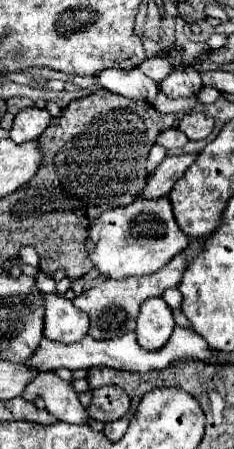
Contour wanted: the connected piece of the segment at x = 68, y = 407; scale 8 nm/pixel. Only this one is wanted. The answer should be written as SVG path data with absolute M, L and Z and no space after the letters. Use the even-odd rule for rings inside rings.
M56 372L36 374L24 388L22 398L26 398L28 402L42 398L48 412L68 424L88 424L90 420L88 410L80 404L78 392L74 390L72 382L62 380Z

